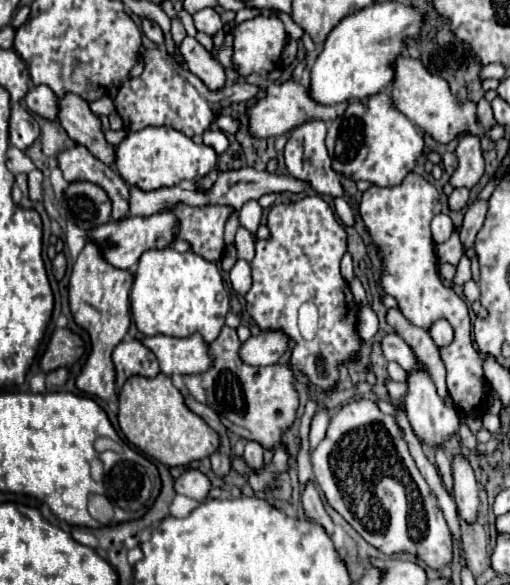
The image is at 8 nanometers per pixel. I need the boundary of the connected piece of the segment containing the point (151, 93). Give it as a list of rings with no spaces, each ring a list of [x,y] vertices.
[[[146,48],[140,58],[144,62],[144,72],[134,80],[126,80],[114,98],[116,112],[130,126],[130,130],[142,130],[146,126],[170,126],[178,132],[184,132],[188,138],[198,140],[230,104],[254,100],[262,90],[260,86],[246,82],[210,90],[188,68],[180,66],[164,48]]]

